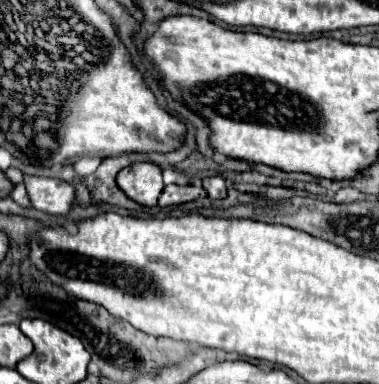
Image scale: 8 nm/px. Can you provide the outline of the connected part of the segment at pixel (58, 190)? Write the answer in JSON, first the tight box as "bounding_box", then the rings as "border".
{"bounding_box":[24,176,76,216],"border":[[[24,176],[30,202],[36,210],[66,216],[76,200],[76,190],[60,178]]]}

